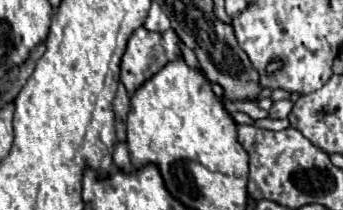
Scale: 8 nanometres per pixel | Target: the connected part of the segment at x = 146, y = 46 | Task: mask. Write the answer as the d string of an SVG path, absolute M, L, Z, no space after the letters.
M138 28L126 46L120 64L120 80L126 90L132 94L144 80L156 74L166 62L180 56L182 40L170 28L168 32L150 32L146 28Z

